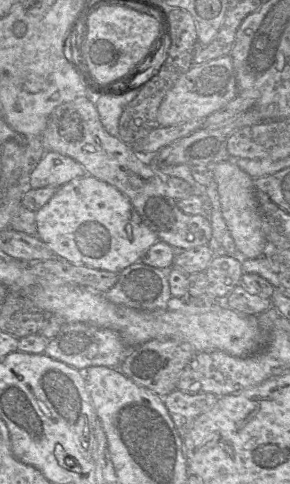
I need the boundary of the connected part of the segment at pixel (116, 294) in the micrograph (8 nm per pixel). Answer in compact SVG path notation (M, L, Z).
M140 260L119 273L116 284L103 293L110 302L129 308L154 311L168 309L172 298L167 270Z

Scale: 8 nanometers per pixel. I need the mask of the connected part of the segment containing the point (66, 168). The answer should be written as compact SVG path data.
M46 151L30 174L30 188L59 188L70 180L84 176L84 167L69 156Z

